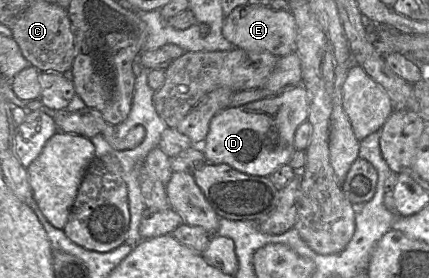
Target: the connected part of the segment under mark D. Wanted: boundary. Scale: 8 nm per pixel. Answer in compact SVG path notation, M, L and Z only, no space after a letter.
M299 85L275 96L219 111L210 120L207 136L199 147L206 163L228 164L248 175L268 177L289 162L295 150L295 132L308 115L308 94Z

